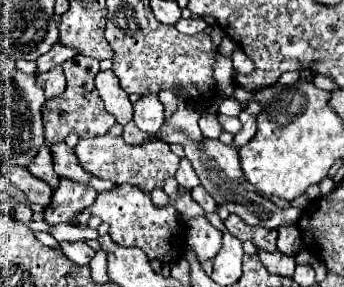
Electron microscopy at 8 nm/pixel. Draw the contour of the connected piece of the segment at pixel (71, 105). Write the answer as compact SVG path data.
M74 56L68 62L62 64L64 76L66 76L66 92L54 100L46 102L44 110L44 134L48 142L62 142L70 132L76 132L80 138L96 138L104 136L114 124L114 116L106 112L104 102L94 88L96 72L100 72L100 64L94 58L86 56Z

